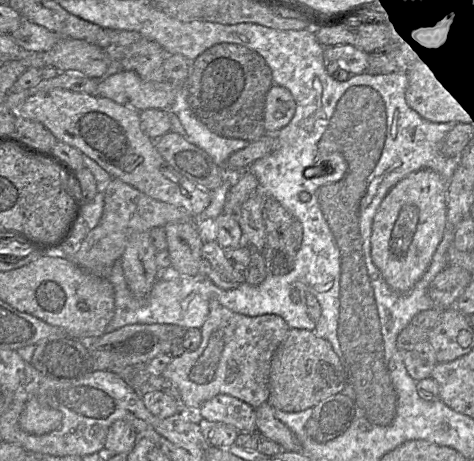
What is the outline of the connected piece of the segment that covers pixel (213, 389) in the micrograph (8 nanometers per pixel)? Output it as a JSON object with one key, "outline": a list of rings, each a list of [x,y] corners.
{"outline":[[[211,298],[208,318],[200,330],[200,346],[172,358],[162,374],[178,389],[183,406],[196,412],[204,402],[218,394],[230,395],[254,409],[267,402],[271,361],[290,330],[286,321],[277,314],[240,314]]]}

